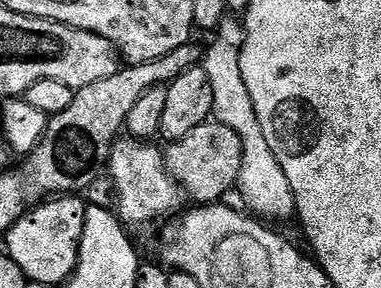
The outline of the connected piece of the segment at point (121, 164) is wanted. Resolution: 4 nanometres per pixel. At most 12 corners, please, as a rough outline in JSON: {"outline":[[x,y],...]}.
{"outline":[[118,140],[107,173],[126,226],[186,208],[164,152]]}

